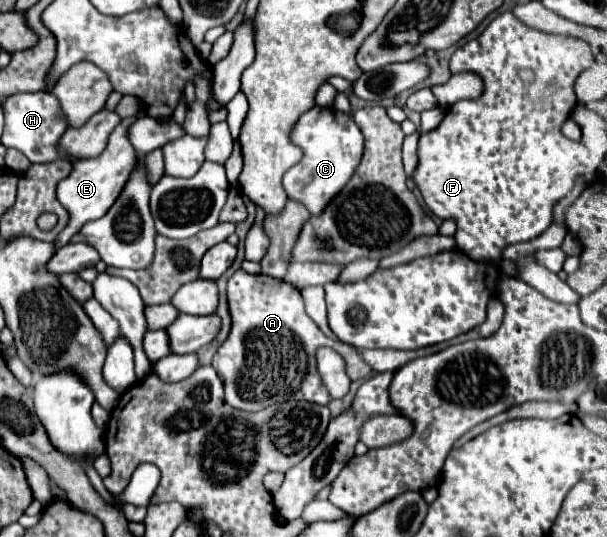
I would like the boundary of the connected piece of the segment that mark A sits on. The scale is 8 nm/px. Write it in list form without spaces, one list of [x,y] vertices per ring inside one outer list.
[[[237,269],[227,281],[227,303],[231,331],[213,357],[213,369],[219,373],[225,385],[225,401],[235,409],[259,411],[291,399],[327,405],[331,397],[323,387],[315,363],[315,351],[321,345],[333,347],[343,355],[346,373],[351,381],[365,379],[373,373],[357,347],[325,337],[319,327],[311,323],[311,317],[305,313],[299,289],[291,287],[283,279],[273,279],[269,275],[249,275],[243,269]]]

